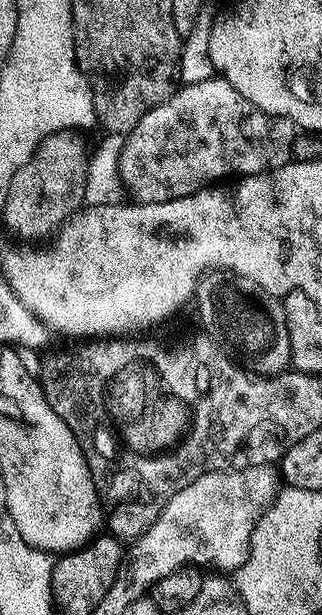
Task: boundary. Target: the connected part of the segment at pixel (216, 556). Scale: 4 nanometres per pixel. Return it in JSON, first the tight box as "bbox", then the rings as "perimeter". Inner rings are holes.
{"bbox":[141,464,278,580],"perimeter":[[[267,464],[203,474],[191,486],[179,490],[179,494],[162,507],[153,530],[147,530],[141,535],[143,537],[143,546],[141,546],[143,554],[149,554],[149,576],[157,576],[161,572],[162,580],[175,569],[186,566],[204,566],[206,569],[209,567],[209,570],[216,570],[221,574],[236,573],[249,557],[249,547],[257,519],[268,508],[278,490],[278,473]]]}

